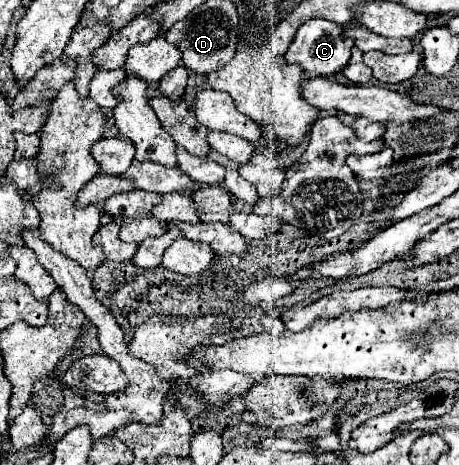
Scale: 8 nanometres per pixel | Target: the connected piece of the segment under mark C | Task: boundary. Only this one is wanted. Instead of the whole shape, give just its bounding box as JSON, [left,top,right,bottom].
[285,18,355,78]

